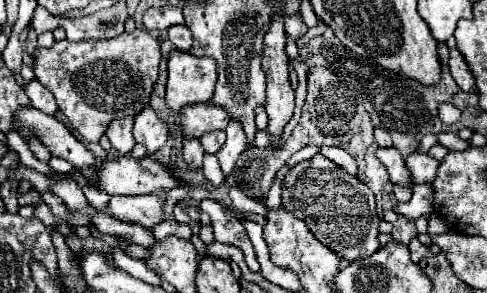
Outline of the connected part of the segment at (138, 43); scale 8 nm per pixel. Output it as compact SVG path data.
M137 28L111 40L61 40L51 48L39 48L33 68L37 80L57 98L71 126L87 142L99 142L113 120L137 116L149 106L151 90L159 76L159 62L159 42L149 32Z

